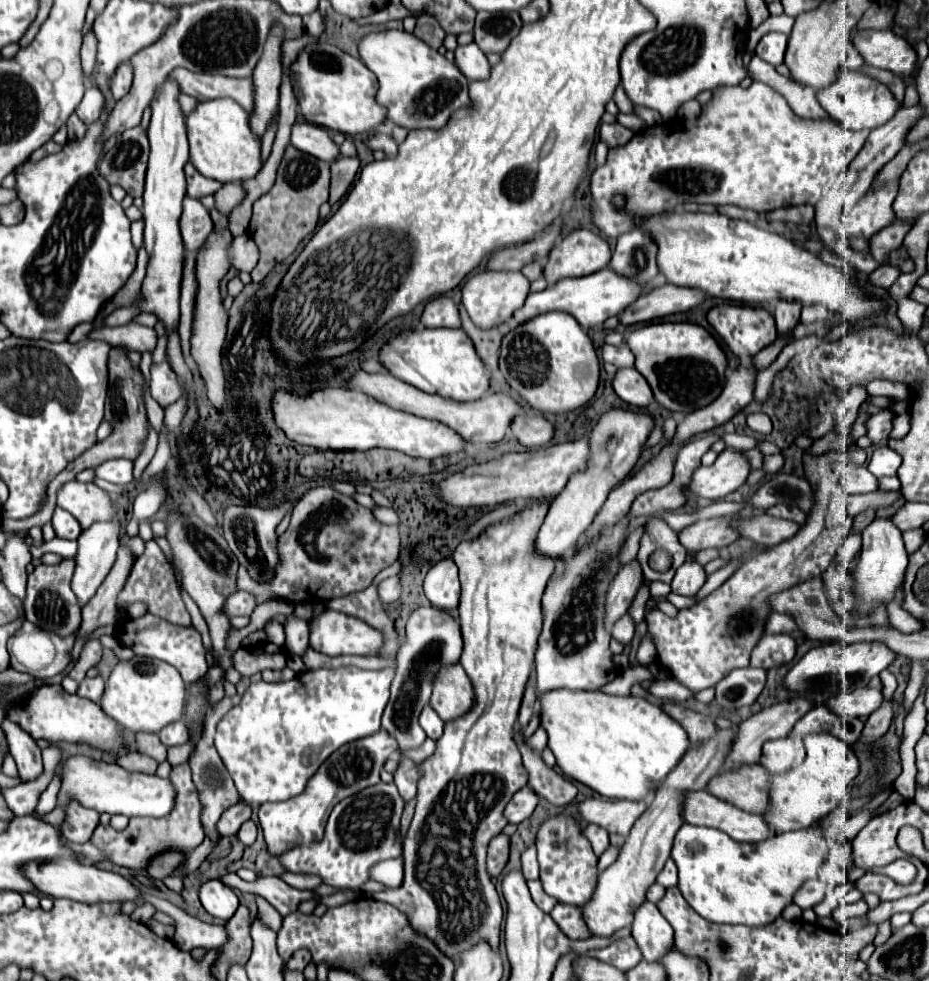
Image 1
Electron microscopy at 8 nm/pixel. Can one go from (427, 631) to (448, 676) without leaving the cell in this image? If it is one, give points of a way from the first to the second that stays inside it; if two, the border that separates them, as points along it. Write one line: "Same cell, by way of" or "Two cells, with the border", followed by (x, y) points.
Two cells, with the border (429, 704), (432, 684), (440, 668), (459, 662)

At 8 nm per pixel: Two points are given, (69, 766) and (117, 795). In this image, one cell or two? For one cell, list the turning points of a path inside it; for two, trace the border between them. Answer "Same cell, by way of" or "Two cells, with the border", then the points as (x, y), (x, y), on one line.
Same cell, by way of (94, 777)

